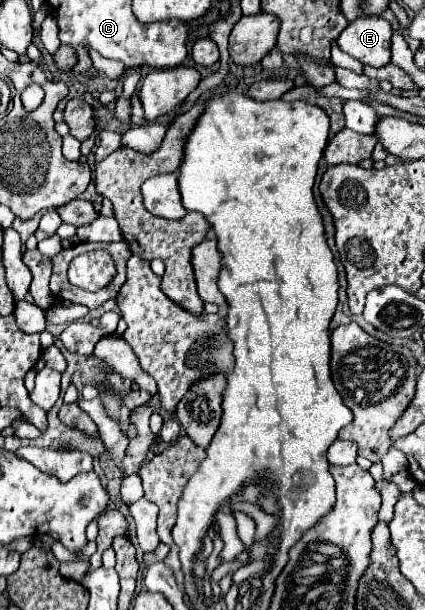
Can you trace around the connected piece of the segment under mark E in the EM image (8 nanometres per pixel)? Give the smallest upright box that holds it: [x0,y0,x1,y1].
[338,16,392,68]

